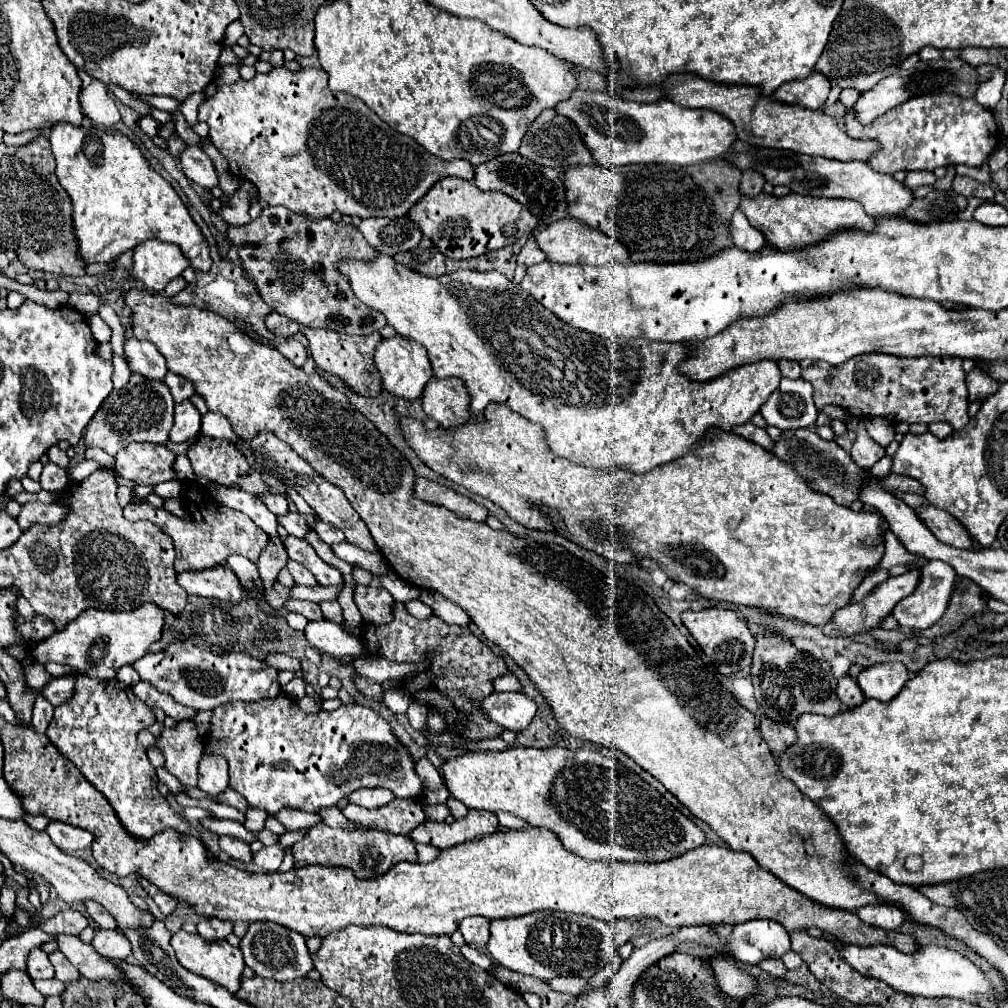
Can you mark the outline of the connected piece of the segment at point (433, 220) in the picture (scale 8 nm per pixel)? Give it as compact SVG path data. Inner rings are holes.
M444 177L420 199L408 217L432 243L450 259L470 259L504 245L516 243L524 233L538 227L538 219L518 201L500 191L480 191L474 183L460 177Z

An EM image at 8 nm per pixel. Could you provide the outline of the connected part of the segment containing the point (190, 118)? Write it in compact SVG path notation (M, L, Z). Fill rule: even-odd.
M200 91L200 93L194 93L194 95L190 95L188 99L184 99L184 103L180 103L180 111L182 111L182 115L186 117L186 121L188 121L188 125L194 125L198 119L196 119L196 109L198 109L198 105L202 103L206 99L206 95L204 95L204 91Z

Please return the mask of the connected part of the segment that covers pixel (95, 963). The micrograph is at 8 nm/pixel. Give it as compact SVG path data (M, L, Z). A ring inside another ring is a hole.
M58 935L58 945L60 951L68 957L68 961L72 961L72 965L76 965L76 969L90 981L112 981L112 983L120 983L124 981L124 973L120 973L118 965L114 965L112 961L104 961L104 957L100 957L88 943L82 943L78 937L74 935Z

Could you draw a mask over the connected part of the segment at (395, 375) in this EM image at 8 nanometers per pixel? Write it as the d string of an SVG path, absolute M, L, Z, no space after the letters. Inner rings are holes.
M394 335L390 339L382 339L374 351L374 365L378 369L378 375L382 379L382 387L404 399L418 399L426 387L426 383L432 379L432 369L428 355L424 353L422 345L416 345L412 339L406 339L402 335Z

